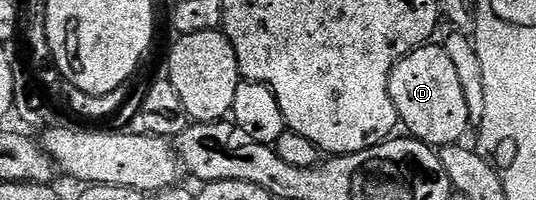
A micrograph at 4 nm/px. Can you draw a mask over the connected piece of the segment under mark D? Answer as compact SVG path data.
M432 45L412 50L392 70L390 100L394 100L396 117L411 137L433 148L455 146L465 141L464 133L470 127L466 96L462 96L458 72L450 56L446 56L443 45Z

